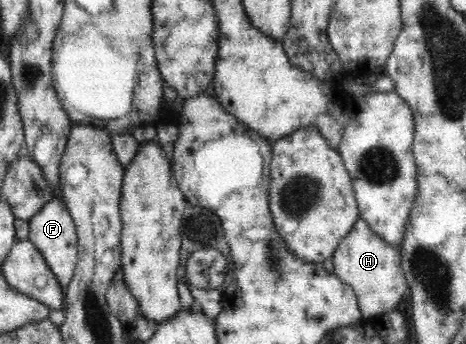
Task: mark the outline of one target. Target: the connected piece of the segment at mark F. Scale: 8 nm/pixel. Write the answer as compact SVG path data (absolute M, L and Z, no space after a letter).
M61 197L54 198L28 220L28 240L35 245L35 248L45 257L49 268L57 277L61 288L65 290L74 275L78 261L78 237L77 227L67 210Z

